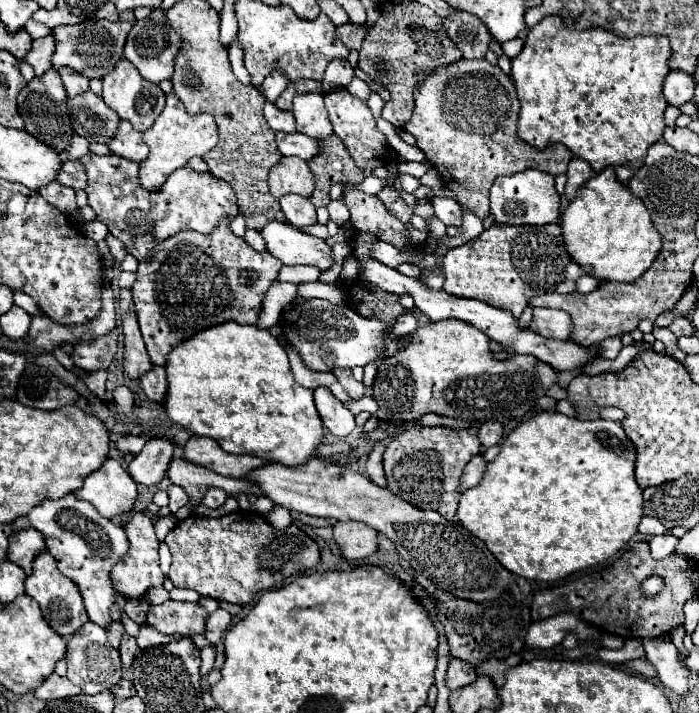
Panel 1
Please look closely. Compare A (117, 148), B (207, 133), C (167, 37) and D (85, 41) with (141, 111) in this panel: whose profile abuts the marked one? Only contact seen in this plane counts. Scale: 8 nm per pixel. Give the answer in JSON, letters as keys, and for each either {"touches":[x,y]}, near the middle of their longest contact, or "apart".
{"A":{"touches":[132,125]},"B":{"touches":[158,115]},"C":{"touches":[138,72]},"D":{"touches":[113,67]}}

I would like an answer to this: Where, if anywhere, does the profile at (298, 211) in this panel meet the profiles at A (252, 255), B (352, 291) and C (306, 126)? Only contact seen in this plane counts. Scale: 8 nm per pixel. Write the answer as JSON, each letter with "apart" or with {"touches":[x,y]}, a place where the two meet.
{"A":"apart","B":"apart","C":"apart"}

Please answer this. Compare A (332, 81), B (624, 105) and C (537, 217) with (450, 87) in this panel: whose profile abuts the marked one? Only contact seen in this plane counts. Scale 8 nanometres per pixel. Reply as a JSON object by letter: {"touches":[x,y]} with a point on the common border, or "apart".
{"A":"apart","B":{"touches":[517,126]},"C":{"touches":[514,173]}}

